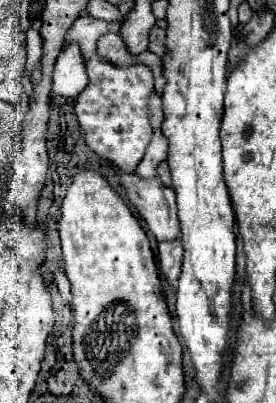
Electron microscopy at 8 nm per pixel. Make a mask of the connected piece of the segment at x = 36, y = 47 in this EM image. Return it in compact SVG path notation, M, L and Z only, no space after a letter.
M30 28L26 32L26 69L29 74L35 69L36 65L39 63L42 56L43 43L41 41L41 36L38 30Z

